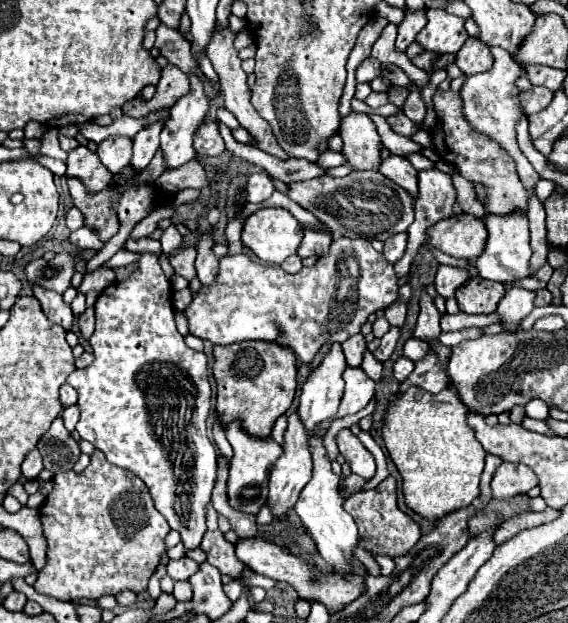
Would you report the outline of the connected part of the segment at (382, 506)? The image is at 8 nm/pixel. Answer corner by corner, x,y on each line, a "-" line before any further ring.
388,476
376,488
358,492
344,502
344,510
354,518
360,534
360,546
374,556
404,556
418,540
420,528
396,506
396,480

